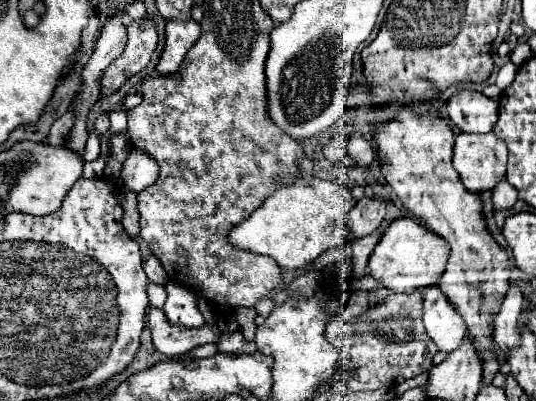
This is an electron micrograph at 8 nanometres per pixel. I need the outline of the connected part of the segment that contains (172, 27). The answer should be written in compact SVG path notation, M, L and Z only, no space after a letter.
M192 17L186 21L168 21L166 23L166 47L162 51L162 57L156 65L158 73L162 77L170 77L178 71L186 51L190 45L200 37L200 23Z

